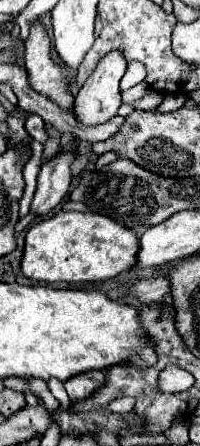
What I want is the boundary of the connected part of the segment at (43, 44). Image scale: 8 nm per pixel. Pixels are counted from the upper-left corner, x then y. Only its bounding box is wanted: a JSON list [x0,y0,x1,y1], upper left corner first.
[25,22,73,110]

